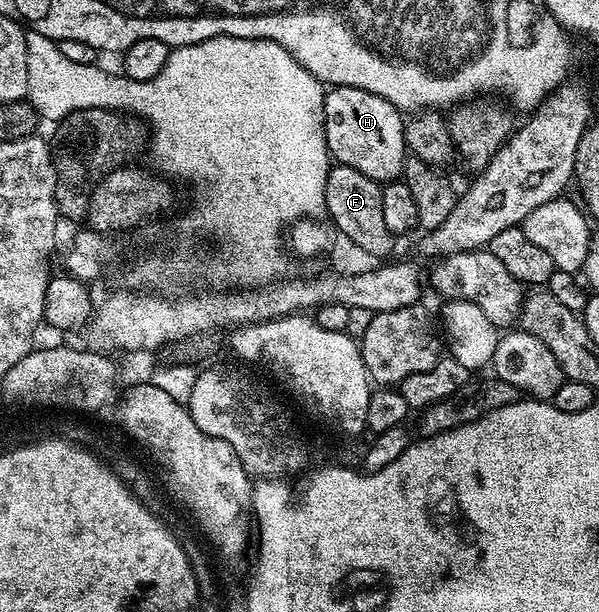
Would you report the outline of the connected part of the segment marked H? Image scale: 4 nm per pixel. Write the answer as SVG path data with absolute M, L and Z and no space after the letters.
M345 85L331 86L324 95L324 130L331 160L354 167L374 182L395 181L403 174L404 123L401 110L370 91Z

